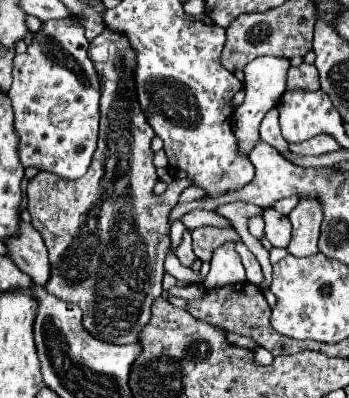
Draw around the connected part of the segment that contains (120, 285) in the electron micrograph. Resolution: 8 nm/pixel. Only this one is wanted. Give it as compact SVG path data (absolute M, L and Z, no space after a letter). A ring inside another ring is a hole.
M104 31L90 43L90 59L100 79L100 135L98 145L92 155L90 169L82 179L60 179L50 171L40 171L28 183L28 211L32 215L32 225L46 241L50 253L50 283L46 291L62 301L76 303L84 311L84 327L96 339L126 345L138 341L138 331L150 321L150 303L162 293L164 259L170 251L170 223L168 215L178 203L180 193L192 185L192 179L174 179L164 195L154 195L156 167L152 163L150 141L154 137L136 97L134 81L130 79L134 69L134 51L122 35Z

